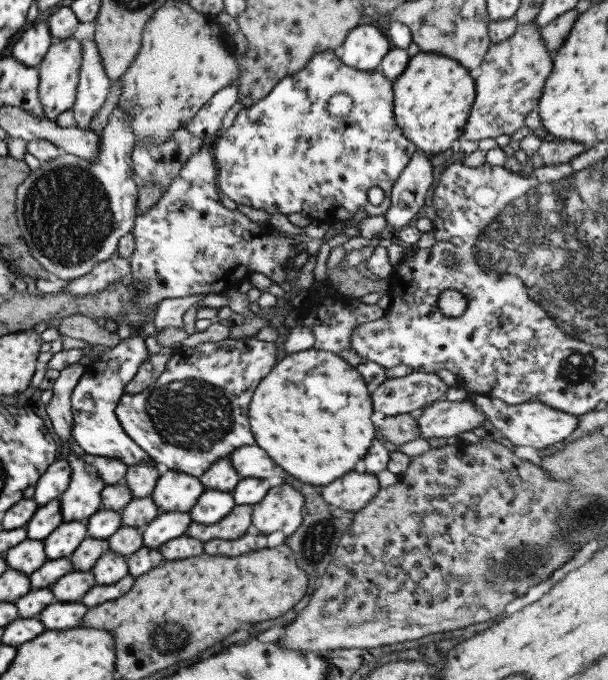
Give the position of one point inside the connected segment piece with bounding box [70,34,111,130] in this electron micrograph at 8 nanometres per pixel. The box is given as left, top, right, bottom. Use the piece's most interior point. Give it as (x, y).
(93, 86)

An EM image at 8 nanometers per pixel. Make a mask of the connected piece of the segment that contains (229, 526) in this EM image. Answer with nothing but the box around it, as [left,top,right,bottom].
[184,505,251,543]

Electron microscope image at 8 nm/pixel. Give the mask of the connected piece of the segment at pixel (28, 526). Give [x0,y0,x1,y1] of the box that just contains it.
[24,499,61,540]

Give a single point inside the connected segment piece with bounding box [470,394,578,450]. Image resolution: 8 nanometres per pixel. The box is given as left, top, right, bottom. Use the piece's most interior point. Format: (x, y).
(530, 424)

